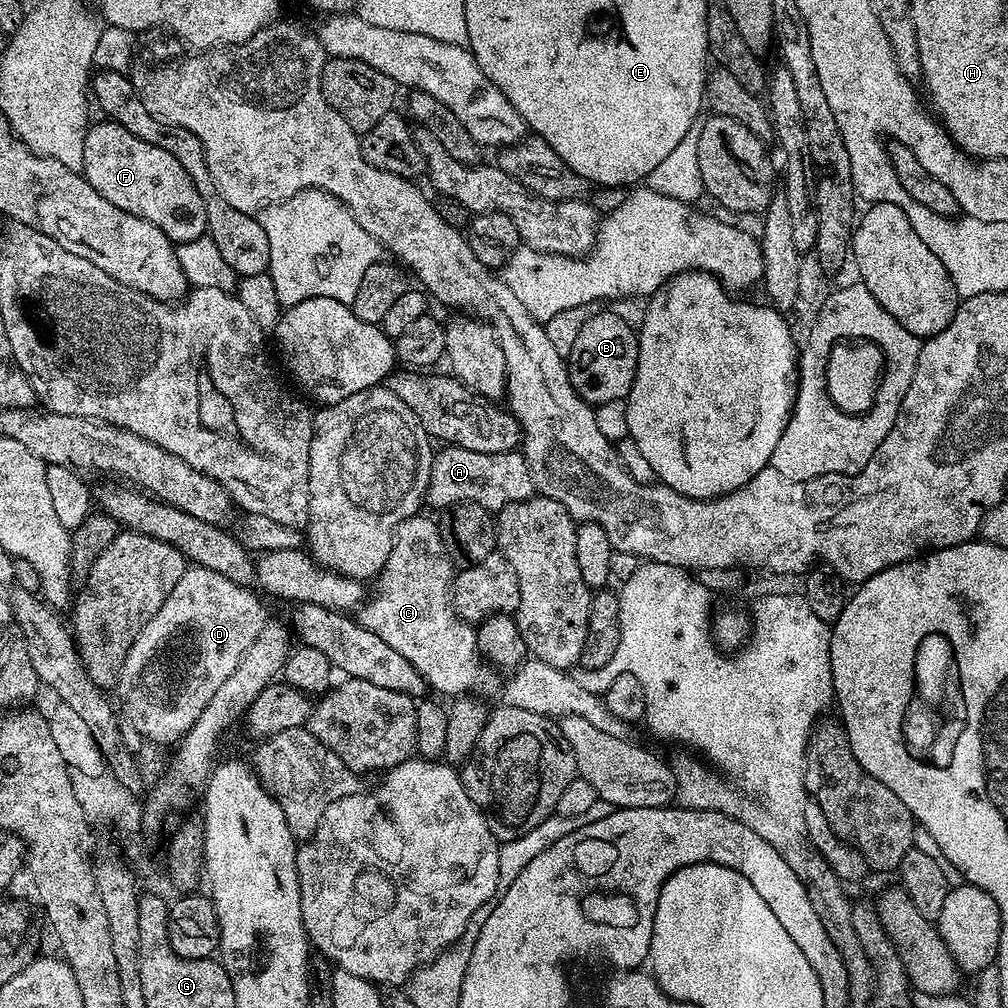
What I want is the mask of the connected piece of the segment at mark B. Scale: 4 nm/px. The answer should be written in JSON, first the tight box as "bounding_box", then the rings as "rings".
{"bounding_box":[566,312,639,406],"rings":[[[612,312],[589,315],[582,330],[578,330],[578,338],[574,338],[574,346],[566,353],[568,377],[574,390],[593,406],[624,400],[636,377],[639,345],[637,329],[622,317]]]}

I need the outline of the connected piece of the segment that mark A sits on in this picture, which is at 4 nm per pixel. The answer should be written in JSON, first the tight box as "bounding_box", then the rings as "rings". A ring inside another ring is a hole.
{"bounding_box":[427,446,536,510],"rings":[[[444,446],[433,455],[428,482],[427,503],[437,510],[445,510],[453,504],[476,503],[489,510],[499,510],[508,504],[530,499],[536,492],[536,483],[530,474],[530,466],[519,451],[479,453]]]}

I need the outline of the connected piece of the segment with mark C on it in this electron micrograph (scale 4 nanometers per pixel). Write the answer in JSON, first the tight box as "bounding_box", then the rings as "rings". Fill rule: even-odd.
{"bounding_box":[358,514,493,698],"rings":[[[417,514],[406,518],[398,527],[392,539],[392,549],[386,558],[384,568],[381,569],[378,576],[375,577],[376,593],[369,595],[364,603],[358,609],[358,619],[362,626],[366,626],[366,630],[374,630],[374,634],[378,634],[378,638],[382,638],[382,642],[386,642],[394,650],[398,650],[398,654],[402,654],[402,658],[406,658],[410,662],[410,666],[414,666],[414,670],[418,670],[418,674],[422,674],[425,685],[429,689],[432,688],[441,697],[448,696],[447,698],[459,698],[465,694],[484,694],[488,687],[492,684],[493,669],[482,659],[478,646],[476,645],[476,628],[467,620],[463,620],[460,615],[452,608],[452,581],[454,579],[454,561],[450,554],[447,552],[447,547],[444,545],[443,534],[441,532],[441,525],[431,520],[430,517],[424,516],[425,514]]]}

